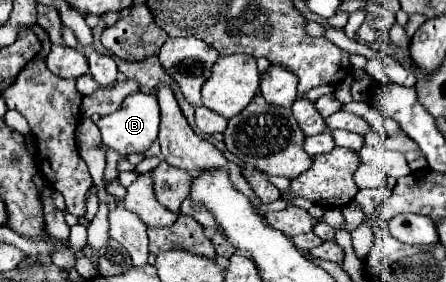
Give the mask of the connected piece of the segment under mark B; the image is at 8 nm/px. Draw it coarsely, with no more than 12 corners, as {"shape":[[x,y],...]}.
{"shape":[[152,92],[126,96],[96,122],[102,142],[126,156],[158,138]]}

